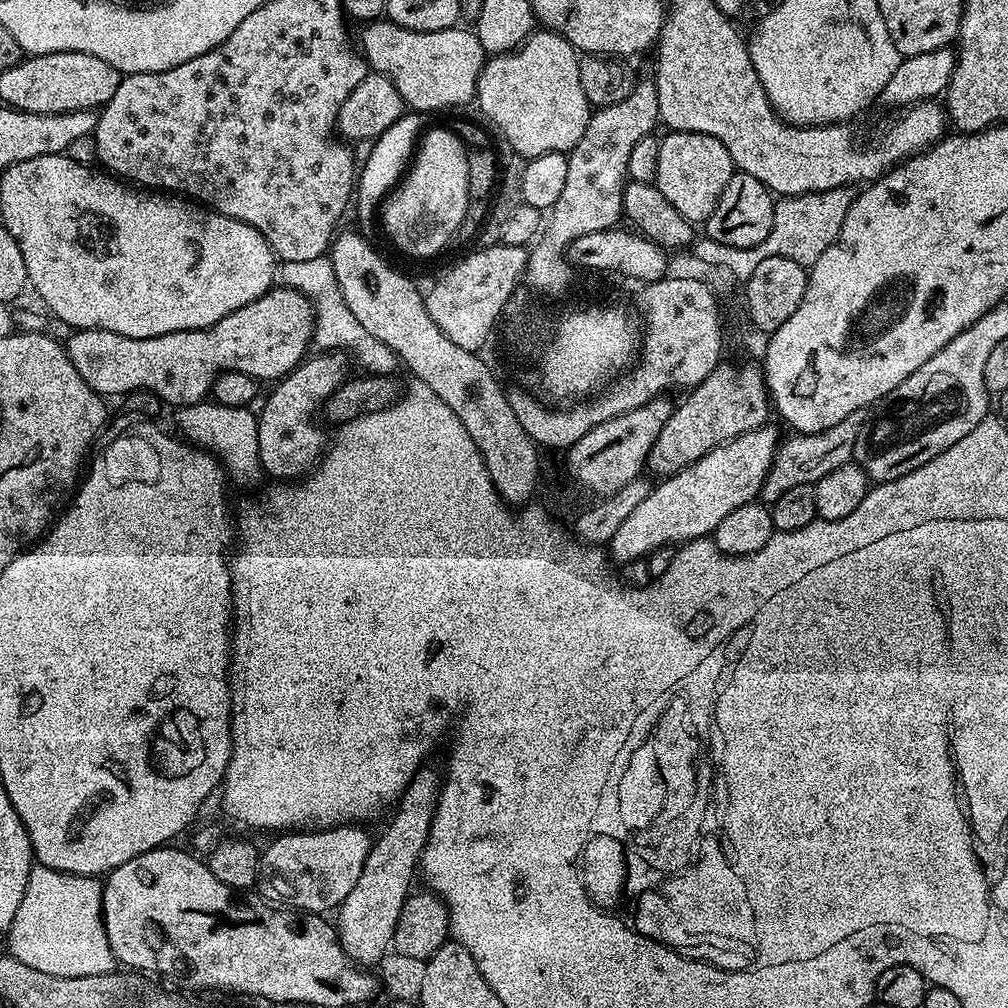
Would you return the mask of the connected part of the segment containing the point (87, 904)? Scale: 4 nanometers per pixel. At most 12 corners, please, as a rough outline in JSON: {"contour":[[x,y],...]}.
{"contour":[[33,867],[16,960],[62,978],[118,964],[94,876]]}

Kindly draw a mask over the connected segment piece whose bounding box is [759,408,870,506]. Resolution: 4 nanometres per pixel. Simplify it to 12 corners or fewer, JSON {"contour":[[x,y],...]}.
{"contour":[[854,410],[776,449],[759,499],[776,503],[849,463],[870,419]]}

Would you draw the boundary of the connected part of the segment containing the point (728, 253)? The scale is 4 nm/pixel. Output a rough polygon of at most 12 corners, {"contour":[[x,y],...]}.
{"contour":[[852,186],[782,196],[770,234],[735,248],[707,238],[690,252],[747,282],[766,258],[811,269],[838,238]]}

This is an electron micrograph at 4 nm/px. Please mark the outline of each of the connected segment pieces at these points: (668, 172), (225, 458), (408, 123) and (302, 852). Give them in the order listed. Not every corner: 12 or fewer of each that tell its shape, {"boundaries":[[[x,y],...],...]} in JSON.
{"boundaries":[[[669,131],[655,186],[707,222],[734,165],[710,134]],[[215,400],[183,405],[177,431],[240,486],[264,479],[259,417]],[[405,113],[378,136],[354,192],[361,235],[374,236],[424,128]],[[360,828],[288,830],[260,853],[259,895],[339,908],[374,843]]]}

